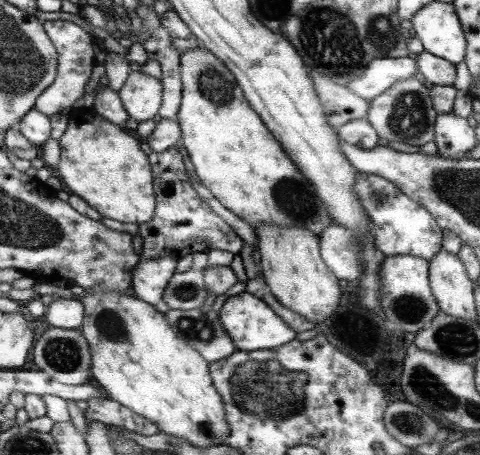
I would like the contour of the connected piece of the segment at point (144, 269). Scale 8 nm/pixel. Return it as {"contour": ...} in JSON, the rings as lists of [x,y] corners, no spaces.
{"contour":[[[169,257],[152,258],[142,260],[139,265],[135,266],[130,292],[136,298],[151,303],[162,315],[166,315],[171,309],[163,298],[163,294],[171,278],[175,276],[177,260]]]}

